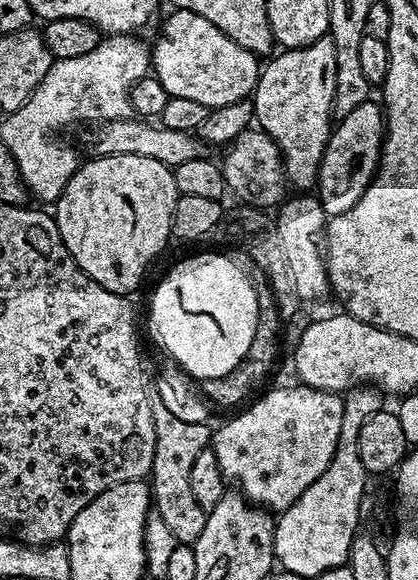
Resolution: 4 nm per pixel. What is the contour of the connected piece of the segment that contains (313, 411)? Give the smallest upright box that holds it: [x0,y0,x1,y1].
[213,387,344,510]

